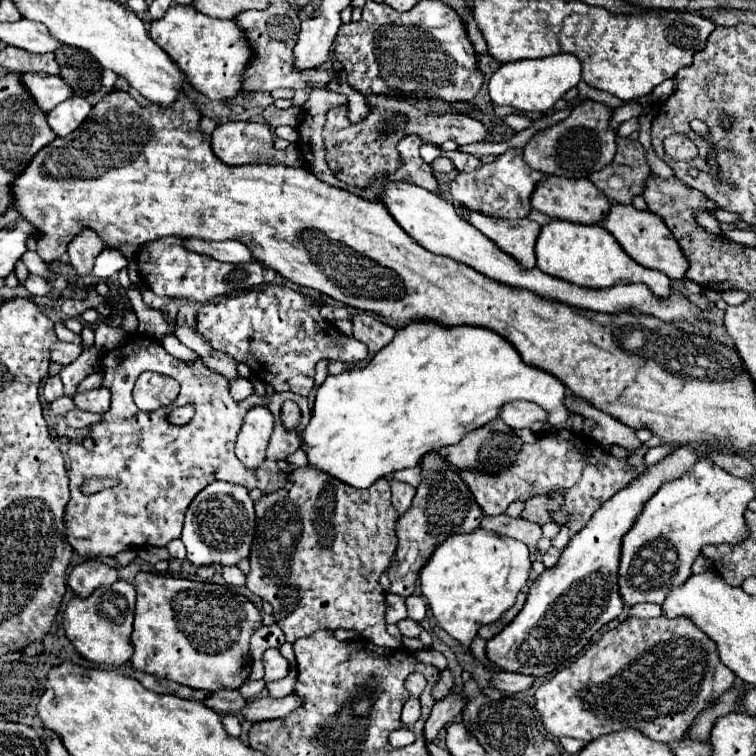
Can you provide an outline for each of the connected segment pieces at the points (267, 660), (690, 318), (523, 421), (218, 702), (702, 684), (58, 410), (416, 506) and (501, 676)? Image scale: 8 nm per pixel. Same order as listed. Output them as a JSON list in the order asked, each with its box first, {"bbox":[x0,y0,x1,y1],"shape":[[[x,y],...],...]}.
[{"bbox":[262,649,288,683],"shape":[[[268,649],[264,653],[262,661],[264,661],[264,669],[266,669],[266,675],[264,675],[266,683],[278,681],[278,679],[288,675],[288,661],[280,655],[278,649]]]},{"bbox":[382,181,704,325],"shape":[[[388,181],[386,191],[382,193],[382,203],[386,205],[386,209],[390,211],[390,215],[394,217],[394,221],[398,221],[398,225],[416,241],[420,243],[424,249],[428,249],[430,253],[436,255],[446,255],[450,259],[456,259],[460,263],[466,263],[468,267],[476,269],[478,273],[516,287],[516,289],[528,289],[540,297],[552,299],[552,301],[560,301],[564,305],[570,307],[578,307],[578,309],[588,309],[588,311],[598,311],[598,313],[620,313],[620,311],[630,311],[630,313],[640,313],[640,315],[650,315],[668,323],[674,321],[688,321],[692,325],[698,325],[704,321],[702,309],[692,303],[686,295],[682,295],[680,291],[676,291],[674,287],[670,289],[670,295],[666,299],[654,297],[654,293],[650,293],[650,289],[646,285],[640,283],[626,283],[626,285],[614,285],[608,289],[586,289],[568,281],[560,281],[552,275],[542,273],[538,267],[526,269],[522,267],[514,257],[510,257],[508,253],[504,253],[502,249],[498,249],[486,235],[482,235],[478,229],[474,229],[468,221],[462,219],[462,215],[458,215],[456,207],[450,201],[444,201],[442,197],[438,197],[432,191],[426,191],[422,187],[414,187],[410,183],[396,183],[396,181]]]},{"bbox":[500,401,546,429],"shape":[[[512,401],[502,407],[500,419],[512,429],[532,427],[532,423],[546,423],[546,409],[530,403],[530,401]]]},{"bbox":[204,691,248,713],"shape":[[[216,691],[204,703],[218,713],[240,713],[248,701],[238,691]]]},{"bbox":[536,617,736,743],"shape":[[[628,617],[612,631],[604,633],[600,641],[588,647],[566,669],[558,671],[552,679],[544,681],[536,689],[536,711],[542,717],[544,729],[554,737],[574,737],[580,741],[592,741],[600,735],[614,733],[618,729],[638,729],[654,741],[672,743],[686,735],[696,715],[716,701],[734,683],[736,675],[722,665],[718,647],[702,629],[688,621],[688,617],[654,617],[638,619]]]},{"bbox":[50,397,76,415],"shape":[[[60,397],[60,399],[52,401],[52,403],[50,403],[50,407],[52,407],[52,411],[54,411],[56,415],[64,415],[64,413],[68,413],[68,411],[76,409],[76,405],[74,405],[74,399],[72,399],[72,397]]]},{"bbox":[388,451,482,597],"shape":[[[432,451],[420,461],[422,469],[422,481],[416,489],[412,507],[396,521],[396,535],[398,535],[398,549],[394,557],[394,565],[390,571],[394,573],[394,579],[390,579],[388,593],[394,593],[398,597],[408,597],[414,591],[418,571],[432,555],[432,549],[448,539],[454,533],[470,533],[480,527],[482,509],[478,509],[478,503],[474,501],[468,485],[460,479],[460,473],[452,469],[452,465],[438,453]]]},{"bbox":[490,671,534,693],"shape":[[[508,671],[494,673],[494,675],[492,675],[492,679],[490,679],[490,687],[500,689],[500,691],[504,691],[504,693],[518,693],[518,691],[526,691],[532,683],[534,683],[534,677],[518,675],[518,673],[508,673]]]}]

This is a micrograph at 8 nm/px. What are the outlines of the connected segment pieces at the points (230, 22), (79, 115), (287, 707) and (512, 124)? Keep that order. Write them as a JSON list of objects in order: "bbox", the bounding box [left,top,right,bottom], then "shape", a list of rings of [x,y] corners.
[{"bbox":[150,5,250,99],"shape":[[[172,5],[164,17],[152,21],[150,37],[188,75],[190,83],[208,99],[228,99],[242,89],[242,71],[250,59],[250,45],[234,19],[214,19],[198,13],[192,5]]]},{"bbox":[48,97,92,137],"shape":[[[70,97],[66,101],[62,101],[58,107],[54,107],[48,113],[48,125],[52,127],[52,131],[58,137],[64,137],[68,133],[72,133],[74,129],[78,129],[82,125],[82,121],[90,115],[92,105],[84,99],[84,97]]]},{"bbox":[242,693,302,721],"shape":[[[290,693],[286,697],[274,699],[274,697],[260,697],[250,701],[244,709],[242,715],[250,721],[266,721],[266,719],[282,719],[288,713],[292,713],[294,709],[298,709],[298,705],[302,705],[302,697]]]},{"bbox":[505,114,533,132],"shape":[[[516,114],[508,115],[505,118],[505,121],[508,124],[508,126],[516,132],[527,129],[533,125],[533,121],[528,117]]]}]

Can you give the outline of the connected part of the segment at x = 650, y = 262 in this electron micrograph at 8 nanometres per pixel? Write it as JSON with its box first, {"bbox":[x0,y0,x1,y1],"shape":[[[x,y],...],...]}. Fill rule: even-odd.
{"bbox":[602,203,688,279],"shape":[[[612,203],[608,215],[602,219],[602,227],[614,235],[614,239],[620,243],[620,247],[636,263],[640,263],[648,269],[658,269],[672,279],[682,279],[684,277],[684,273],[688,269],[688,261],[682,255],[680,245],[674,241],[670,229],[666,227],[666,223],[658,215],[654,215],[650,211],[638,211],[632,205]]]}

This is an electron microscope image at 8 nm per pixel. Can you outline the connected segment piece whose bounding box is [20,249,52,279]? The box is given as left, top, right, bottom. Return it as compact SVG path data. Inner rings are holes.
M28 249L28 251L20 257L20 261L28 267L28 271L30 271L30 273L40 275L40 277L44 277L44 279L52 277L52 275L50 275L50 271L48 271L48 265L38 257L38 253L36 253L36 251L30 251L30 249Z

